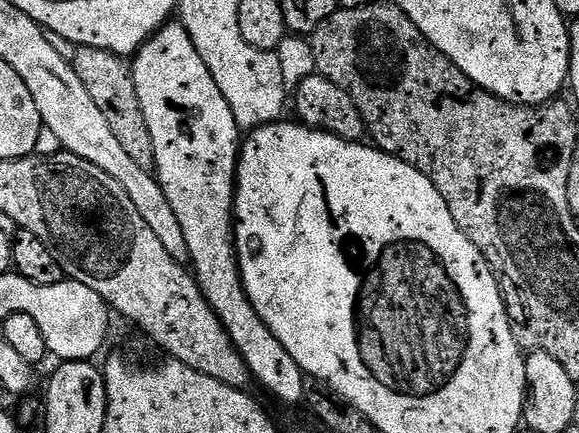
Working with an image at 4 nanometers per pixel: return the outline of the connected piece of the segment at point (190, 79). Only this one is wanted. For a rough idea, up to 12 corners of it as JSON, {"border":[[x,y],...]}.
{"border":[[182,21],[130,65],[189,266],[252,379],[304,372],[235,253],[241,131]]}

